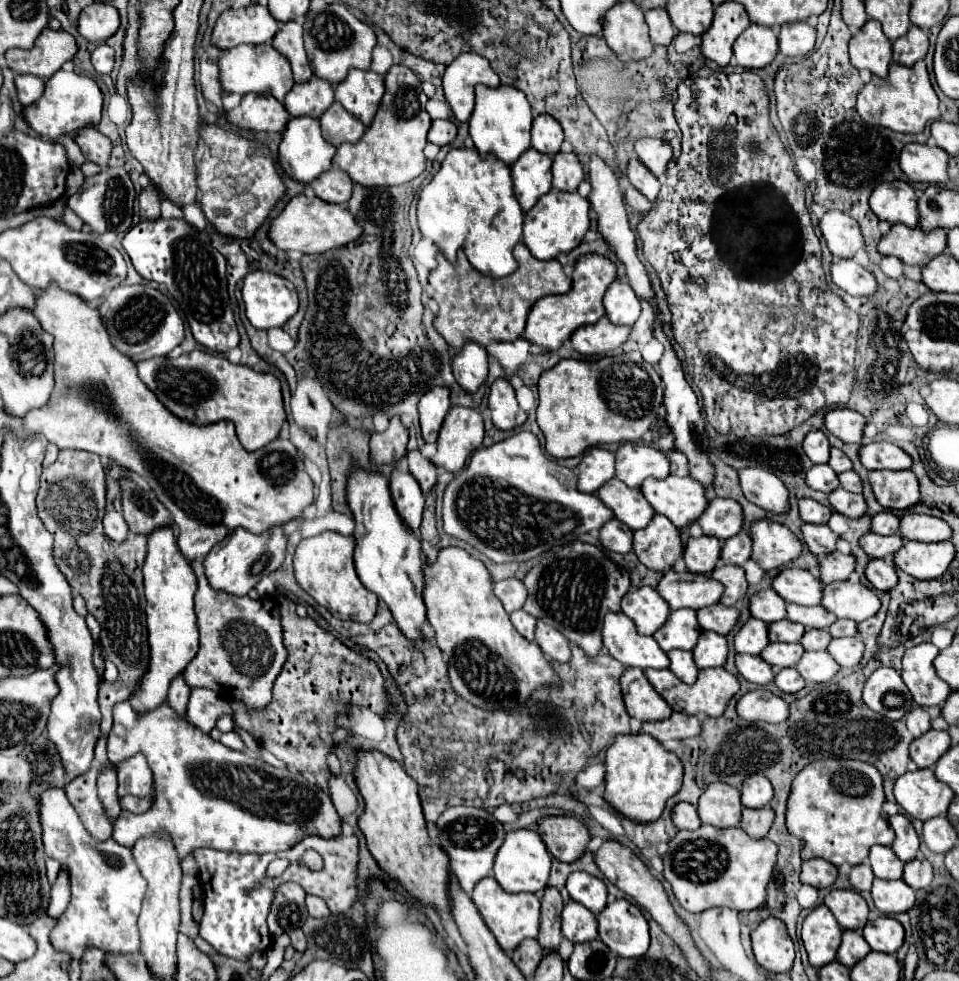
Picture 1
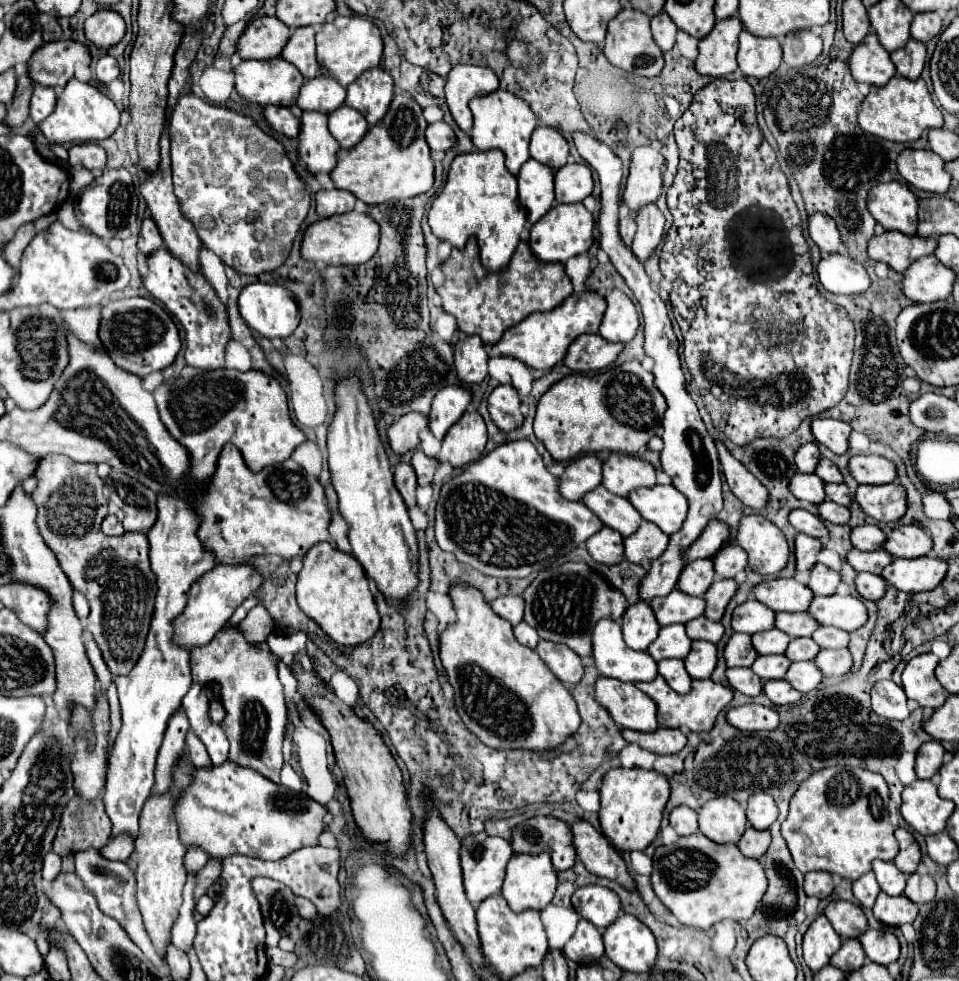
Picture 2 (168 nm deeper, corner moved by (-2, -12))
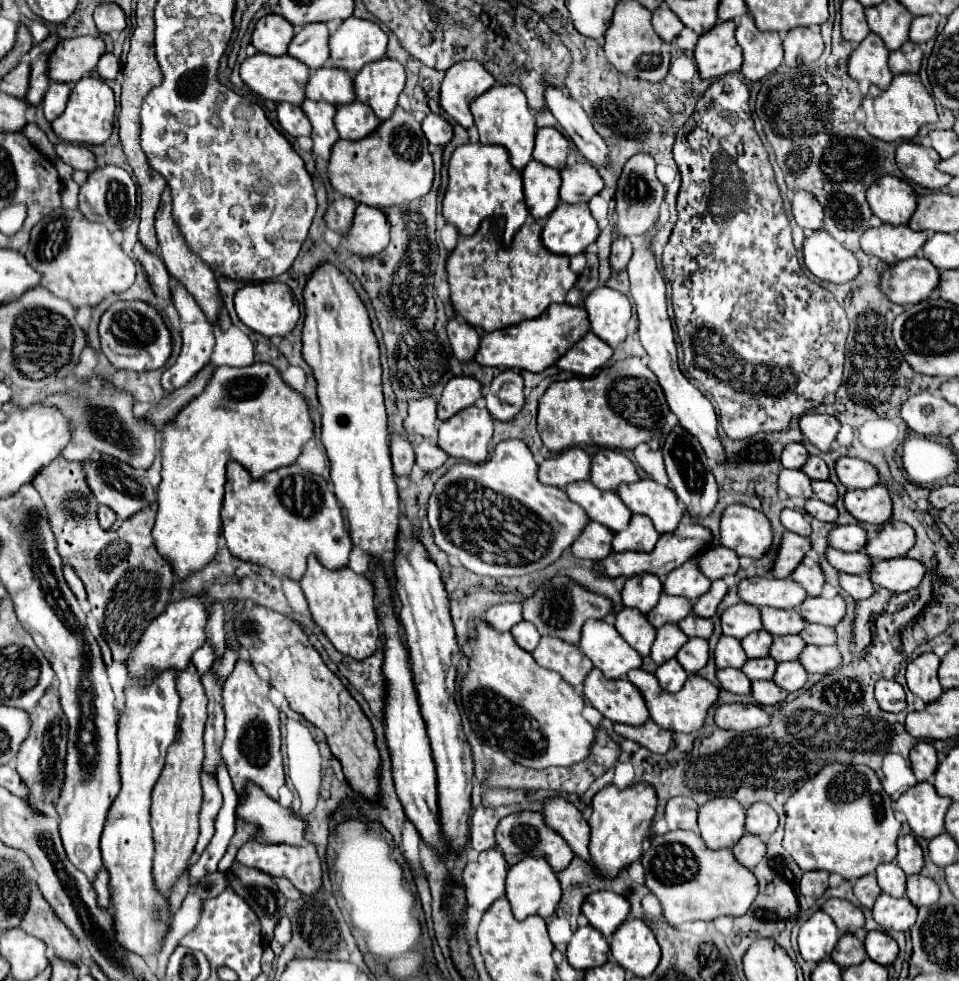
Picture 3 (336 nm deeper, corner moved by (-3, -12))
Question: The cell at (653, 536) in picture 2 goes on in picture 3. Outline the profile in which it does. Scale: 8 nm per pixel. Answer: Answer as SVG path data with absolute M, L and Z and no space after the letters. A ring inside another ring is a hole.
M634 514L630 526L626 530L614 534L612 548L614 550L626 550L626 552L628 550L650 552L650 550L654 550L658 538L660 538L660 534L654 530L652 520L648 520L640 514Z

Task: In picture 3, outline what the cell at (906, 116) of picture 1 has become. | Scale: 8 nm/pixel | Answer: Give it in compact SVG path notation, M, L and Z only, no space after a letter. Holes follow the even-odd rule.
M900 74L894 76L892 84L886 90L870 86L870 92L864 96L862 108L866 112L866 130L880 140L894 142L894 140L912 140L920 126L934 124L938 120L936 106L924 84L920 82L918 74Z

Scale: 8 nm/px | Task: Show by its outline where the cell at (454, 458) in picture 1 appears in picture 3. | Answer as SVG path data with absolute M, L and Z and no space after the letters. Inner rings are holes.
M464 408L448 422L438 424L438 448L448 456L468 462L484 462L492 440L492 416L486 408Z

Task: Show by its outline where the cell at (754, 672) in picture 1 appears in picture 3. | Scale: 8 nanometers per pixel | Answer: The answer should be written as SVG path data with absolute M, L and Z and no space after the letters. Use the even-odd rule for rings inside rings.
M738 668L718 670L716 676L718 676L722 688L728 690L728 692L734 692L734 694L750 694L752 692L750 678L742 670L738 670Z

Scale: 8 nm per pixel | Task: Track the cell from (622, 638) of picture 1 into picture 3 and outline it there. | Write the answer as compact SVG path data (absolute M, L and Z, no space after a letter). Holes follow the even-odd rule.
M588 620L582 628L578 648L606 678L626 678L630 670L642 668L642 656L632 650L616 626L606 620Z

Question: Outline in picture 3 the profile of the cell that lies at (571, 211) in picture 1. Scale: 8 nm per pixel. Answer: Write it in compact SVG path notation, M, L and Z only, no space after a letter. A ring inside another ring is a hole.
M560 204L546 220L542 244L552 254L576 256L584 252L600 234L588 204Z

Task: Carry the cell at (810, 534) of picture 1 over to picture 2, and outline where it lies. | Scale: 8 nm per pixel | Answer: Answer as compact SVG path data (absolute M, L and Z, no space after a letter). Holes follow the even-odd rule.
M797 534L795 536L795 570L805 572L817 562L817 554L821 550L821 542L807 536L807 534Z

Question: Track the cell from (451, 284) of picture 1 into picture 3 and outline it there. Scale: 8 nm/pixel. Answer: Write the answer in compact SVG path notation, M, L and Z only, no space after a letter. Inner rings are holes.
M482 222L474 236L460 236L458 246L452 250L446 272L452 290L452 306L470 326L494 332L500 328L532 320L540 316L550 304L564 302L568 290L576 284L576 274L570 270L566 256L556 256L544 250L540 242L540 224L524 224L510 246L500 246L498 224Z

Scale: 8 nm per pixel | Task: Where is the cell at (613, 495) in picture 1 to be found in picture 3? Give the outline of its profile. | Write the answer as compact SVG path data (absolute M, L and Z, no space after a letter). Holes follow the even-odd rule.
M572 482L572 486L566 488L566 494L572 498L572 502L580 504L590 520L604 524L612 532L624 530L630 520L632 512L628 506L618 498L614 492L602 492L592 482Z

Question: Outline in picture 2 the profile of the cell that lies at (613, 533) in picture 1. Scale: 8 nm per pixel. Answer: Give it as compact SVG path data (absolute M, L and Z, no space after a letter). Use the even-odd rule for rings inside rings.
M603 526L587 540L587 552L595 562L615 564L623 560L623 538L615 530Z

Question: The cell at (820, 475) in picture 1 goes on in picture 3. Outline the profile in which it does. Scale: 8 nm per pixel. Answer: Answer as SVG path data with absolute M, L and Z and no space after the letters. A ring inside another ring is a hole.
M782 470L778 478L778 486L790 498L794 496L812 498L812 480L802 470Z

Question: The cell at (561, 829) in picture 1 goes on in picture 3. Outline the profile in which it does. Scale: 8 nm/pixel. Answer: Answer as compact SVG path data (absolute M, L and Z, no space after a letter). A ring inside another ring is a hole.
M518 812L518 814L510 814L510 816L502 818L500 826L496 830L496 846L498 846L498 850L502 850L502 854L504 854L504 858L506 858L506 862L510 866L520 862L526 856L536 856L538 858L538 856L544 854L544 858L552 866L552 870L560 872L574 858L574 854L566 846L564 838L558 832L554 832L552 828L546 826L546 822L544 822L540 812Z

